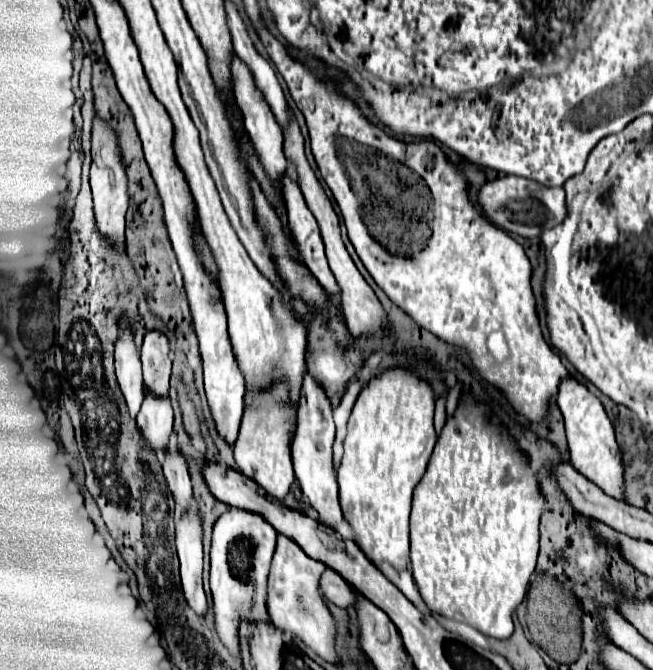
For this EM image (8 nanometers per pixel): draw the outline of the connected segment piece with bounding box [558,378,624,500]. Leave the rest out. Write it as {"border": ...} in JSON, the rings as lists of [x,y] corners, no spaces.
{"border":[[[568,378],[560,384],[558,390],[558,408],[566,422],[566,436],[568,436],[568,450],[570,450],[570,464],[584,474],[590,482],[594,482],[604,494],[624,500],[624,464],[622,452],[618,448],[614,426],[604,412],[600,400],[586,390],[584,384]]]}

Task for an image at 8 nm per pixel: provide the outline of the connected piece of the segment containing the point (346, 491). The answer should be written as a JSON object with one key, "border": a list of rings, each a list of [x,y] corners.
{"border":[[[386,370],[366,384],[352,408],[348,420],[348,434],[344,438],[344,456],[338,468],[340,508],[356,534],[356,544],[362,548],[372,564],[390,564],[396,572],[404,572],[408,564],[408,518],[412,508],[412,494],[422,480],[432,448],[436,444],[434,432],[434,392],[420,378],[406,370]]]}

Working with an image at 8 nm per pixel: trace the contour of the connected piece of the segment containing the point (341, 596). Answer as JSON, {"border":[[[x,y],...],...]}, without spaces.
{"border":[[[328,568],[324,570],[324,574],[320,578],[320,592],[328,602],[332,602],[340,608],[348,608],[354,604],[352,590],[346,586],[346,582],[340,578],[340,574],[334,570],[328,570]]]}

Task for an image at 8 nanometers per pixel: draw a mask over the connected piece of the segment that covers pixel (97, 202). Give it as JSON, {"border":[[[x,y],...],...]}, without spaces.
{"border":[[[96,116],[92,130],[92,168],[90,168],[90,186],[94,198],[94,216],[98,232],[112,244],[116,252],[124,250],[124,214],[128,208],[128,192],[126,192],[126,172],[120,162],[118,144],[114,132]]]}

